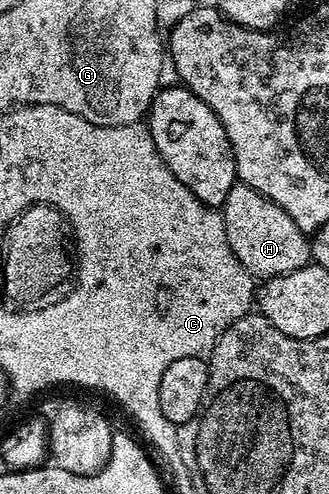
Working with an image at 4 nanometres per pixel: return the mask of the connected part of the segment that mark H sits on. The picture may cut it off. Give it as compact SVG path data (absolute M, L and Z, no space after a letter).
M237 181L226 192L222 207L226 240L238 256L242 268L252 273L253 279L267 280L286 276L312 262L312 244L307 233L286 214L278 203L258 193L246 183Z

